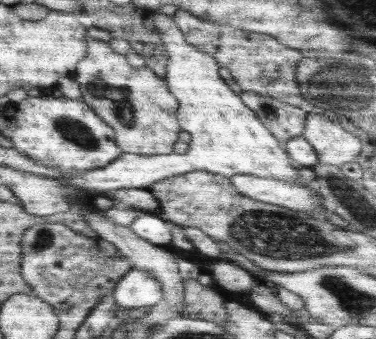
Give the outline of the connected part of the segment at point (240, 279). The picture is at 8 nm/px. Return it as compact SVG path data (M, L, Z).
M218 261L212 266L211 277L218 288L238 296L247 296L248 292L258 284L256 275L252 275L236 263Z

